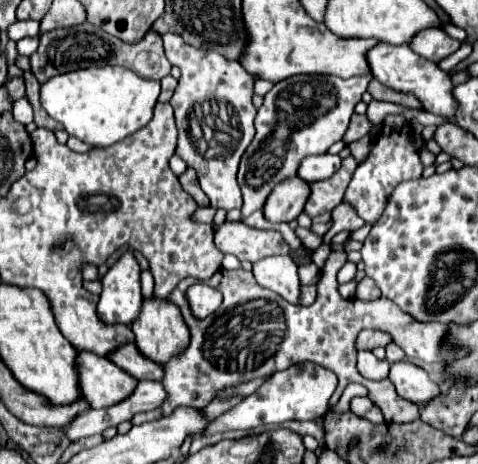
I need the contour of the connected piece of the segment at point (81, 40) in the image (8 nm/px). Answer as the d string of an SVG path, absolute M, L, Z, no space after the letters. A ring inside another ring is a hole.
M90 22L40 34L40 46L30 56L30 64L40 84L44 84L48 78L56 74L64 74L64 72L72 72L80 68L92 68L92 66L122 66L150 80L162 80L166 74L170 74L170 62L162 48L162 36L156 34L154 30L150 30L140 42L128 44L108 32L102 32Z

